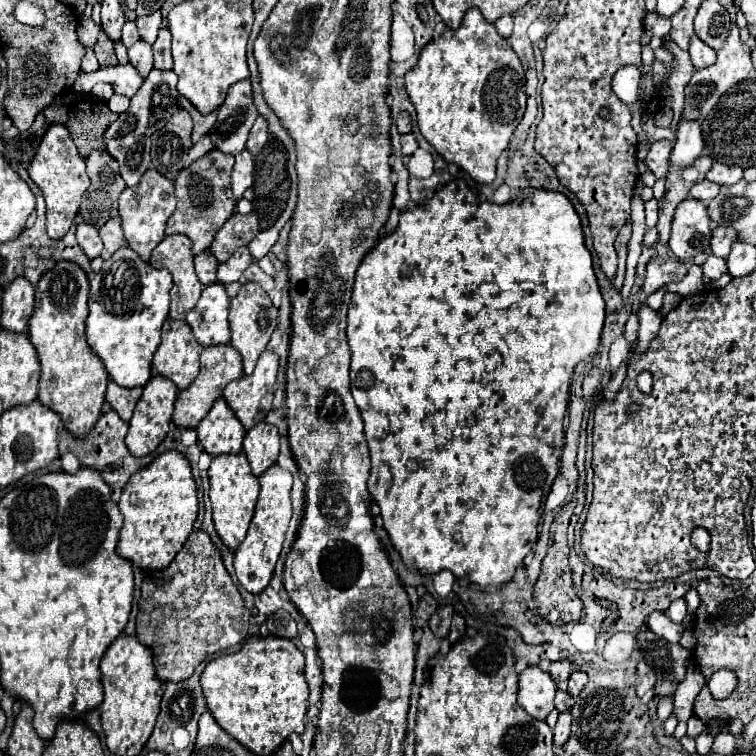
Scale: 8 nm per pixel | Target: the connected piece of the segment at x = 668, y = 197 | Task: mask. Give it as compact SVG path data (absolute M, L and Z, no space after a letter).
M702 156L700 160L696 160L696 164L692 164L690 168L676 168L670 166L670 172L666 176L666 194L664 198L658 202L660 206L660 216L658 216L658 242L660 244L668 244L668 236L670 236L670 228L672 228L672 216L676 206L688 196L690 188L706 178L708 168L712 166L712 158Z

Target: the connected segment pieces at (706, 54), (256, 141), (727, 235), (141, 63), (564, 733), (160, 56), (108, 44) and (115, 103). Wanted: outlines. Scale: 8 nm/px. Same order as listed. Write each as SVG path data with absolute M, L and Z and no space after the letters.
M696 34L690 40L690 50L688 52L690 52L690 60L692 60L696 70L706 68L706 66L714 64L714 60L716 60L716 52L710 46L706 46Z
M258 116L254 126L252 126L252 130L250 130L246 148L252 154L258 154L262 150L262 146L266 144L266 140L268 140L268 120L264 120L264 116Z
M716 226L712 230L712 240L710 240L710 248L712 248L712 254L714 256L720 256L720 258L728 258L730 256L730 250L732 250L732 244L738 240L736 236L736 230L730 226Z
M138 40L132 48L128 48L128 60L142 76L148 76L152 70L152 44Z
M562 712L556 726L554 726L554 744L558 748L562 748L566 744L566 740L570 738L570 726L572 726L572 714Z
M160 28L158 38L154 42L154 68L172 68L170 30L168 28Z
M104 34L100 36L96 48L94 48L94 54L100 62L100 68L106 68L106 66L114 66L118 64L118 60L114 51L114 44L112 40L108 40Z
M114 94L114 96L108 100L108 108L110 108L112 112L118 112L118 114L122 114L122 112L128 108L128 104L130 104L130 98L120 96L120 94Z

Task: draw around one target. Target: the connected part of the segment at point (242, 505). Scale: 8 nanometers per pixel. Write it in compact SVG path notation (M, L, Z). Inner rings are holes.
M244 452L214 456L208 468L208 476L210 476L210 500L212 500L216 532L230 550L236 550L240 542L244 540L248 532L248 524L254 514L254 506L256 506L258 492L260 492L258 478L250 472Z

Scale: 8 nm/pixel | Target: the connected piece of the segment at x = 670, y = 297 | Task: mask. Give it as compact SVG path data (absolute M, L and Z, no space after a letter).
M666 292L664 294L664 304L662 304L660 312L666 316L668 312L672 312L672 308L676 308L676 304L680 304L680 300L682 300L682 294L678 294L678 292Z

